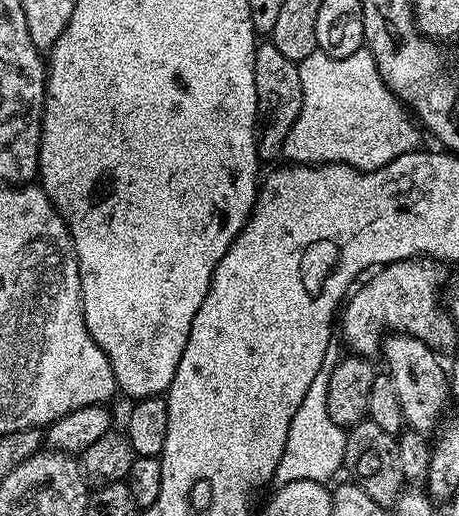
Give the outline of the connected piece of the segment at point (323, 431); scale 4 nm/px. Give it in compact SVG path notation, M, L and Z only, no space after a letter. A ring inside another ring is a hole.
M325 370L316 373L316 381L312 381L312 389L300 401L300 409L296 409L296 417L292 417L292 425L288 425L288 441L284 441L284 457L280 457L280 465L276 465L273 482L278 487L288 485L292 481L316 481L326 483L339 470L343 470L346 458L346 431L332 417L328 417L328 381Z

